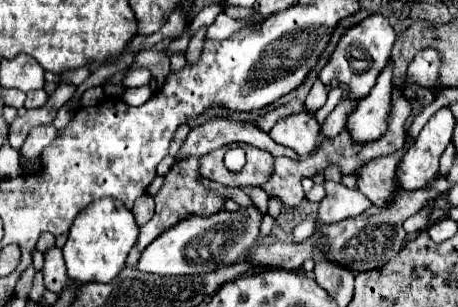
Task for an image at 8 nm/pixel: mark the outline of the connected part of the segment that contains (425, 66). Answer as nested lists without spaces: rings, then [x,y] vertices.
[[[423,49],[417,53],[415,63],[409,65],[409,77],[421,87],[433,87],[439,71],[439,53],[435,49]]]

